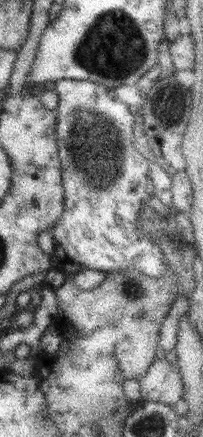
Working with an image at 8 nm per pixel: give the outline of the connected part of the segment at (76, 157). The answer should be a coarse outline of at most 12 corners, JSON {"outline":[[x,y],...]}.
{"outline":[[55,82],[51,268],[174,273],[138,229],[157,192],[111,88]]}

